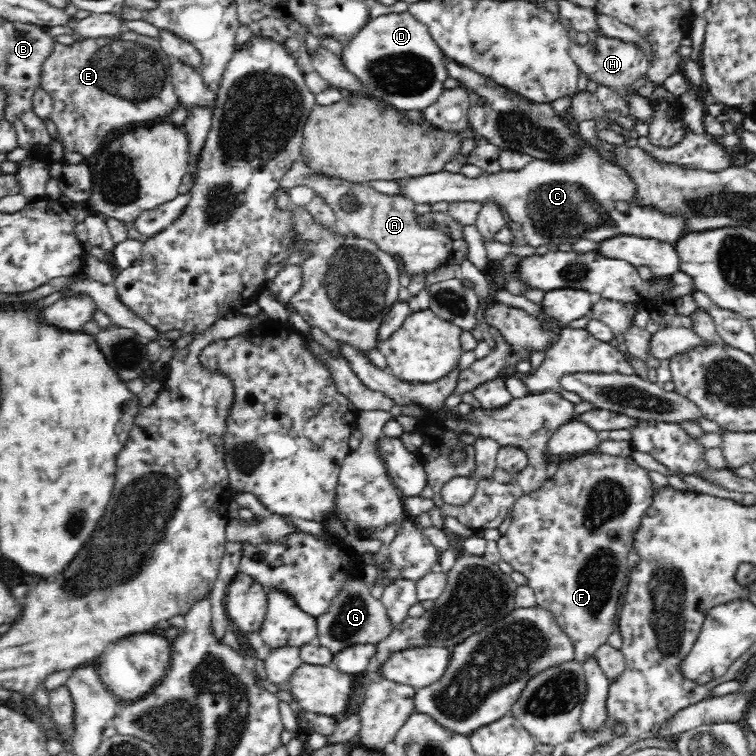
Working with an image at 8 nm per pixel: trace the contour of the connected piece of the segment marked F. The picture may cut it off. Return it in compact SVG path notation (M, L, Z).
M586 453L575 459L561 461L558 463L558 471L549 480L544 482L541 489L530 492L528 495L519 497L512 506L512 521L505 534L498 540L497 545L502 561L508 563L514 571L521 573L527 579L527 585L534 591L537 605L550 611L562 630L571 638L574 645L574 660L584 664L585 660L592 659L599 646L608 643L608 636L617 628L617 614L621 606L622 596L625 593L625 586L628 585L631 568L627 564L627 554L634 549L634 535L641 527L641 520L654 504L657 496L657 488L650 480L649 472L640 468L631 457L608 456L606 454Z

